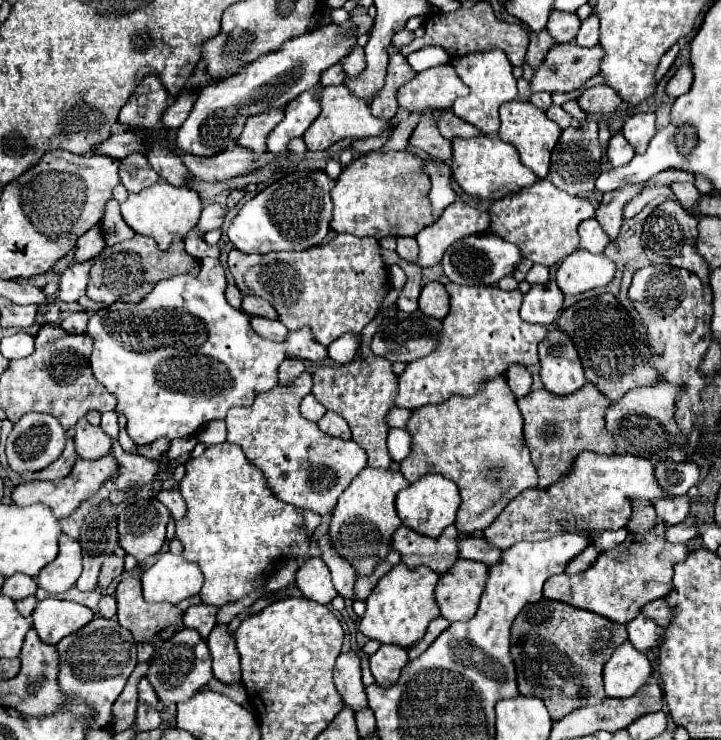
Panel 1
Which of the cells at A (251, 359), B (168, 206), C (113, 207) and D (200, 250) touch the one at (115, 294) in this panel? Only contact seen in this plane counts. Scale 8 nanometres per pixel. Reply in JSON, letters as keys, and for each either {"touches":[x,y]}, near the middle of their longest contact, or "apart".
{"A":{"touches":[155,285]},"B":{"touches":[156,244]},"C":{"touches":[121,241]},"D":{"touches":[188,252]}}

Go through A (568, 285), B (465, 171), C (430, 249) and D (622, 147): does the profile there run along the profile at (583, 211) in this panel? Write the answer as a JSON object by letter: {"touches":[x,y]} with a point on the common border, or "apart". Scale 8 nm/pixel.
{"A":{"touches":[566,256]},"B":{"touches":[517,191]},"C":{"touches":[488,219]},"D":"apart"}

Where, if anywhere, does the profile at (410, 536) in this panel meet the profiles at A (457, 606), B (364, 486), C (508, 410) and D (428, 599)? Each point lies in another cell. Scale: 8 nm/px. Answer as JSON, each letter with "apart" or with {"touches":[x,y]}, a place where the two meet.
{"A":{"touches":[449,568]},"B":{"touches":[393,535]},"C":{"touches":[457,529]},"D":{"touches":[420,565]}}

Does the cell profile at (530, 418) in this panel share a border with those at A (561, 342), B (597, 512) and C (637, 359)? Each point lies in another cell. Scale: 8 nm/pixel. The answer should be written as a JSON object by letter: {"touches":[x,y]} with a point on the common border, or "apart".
{"A":{"touches":[566,394]},"B":{"touches":[571,465]},"C":{"touches":[599,390]}}

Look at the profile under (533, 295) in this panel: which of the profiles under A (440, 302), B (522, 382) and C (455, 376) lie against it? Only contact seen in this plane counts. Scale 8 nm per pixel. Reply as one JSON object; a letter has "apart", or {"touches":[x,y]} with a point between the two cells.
{"A":"apart","B":"apart","C":{"touches":[526,320]}}

